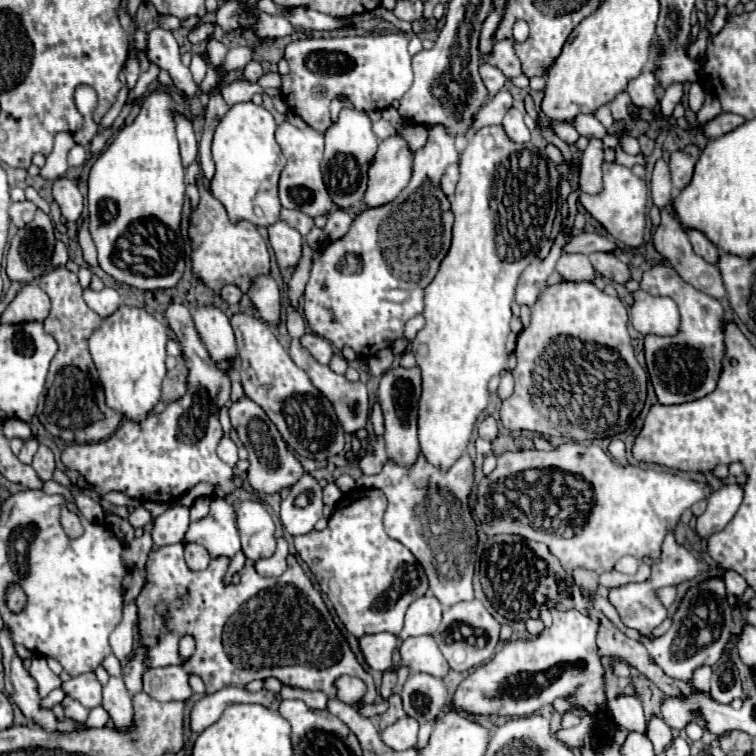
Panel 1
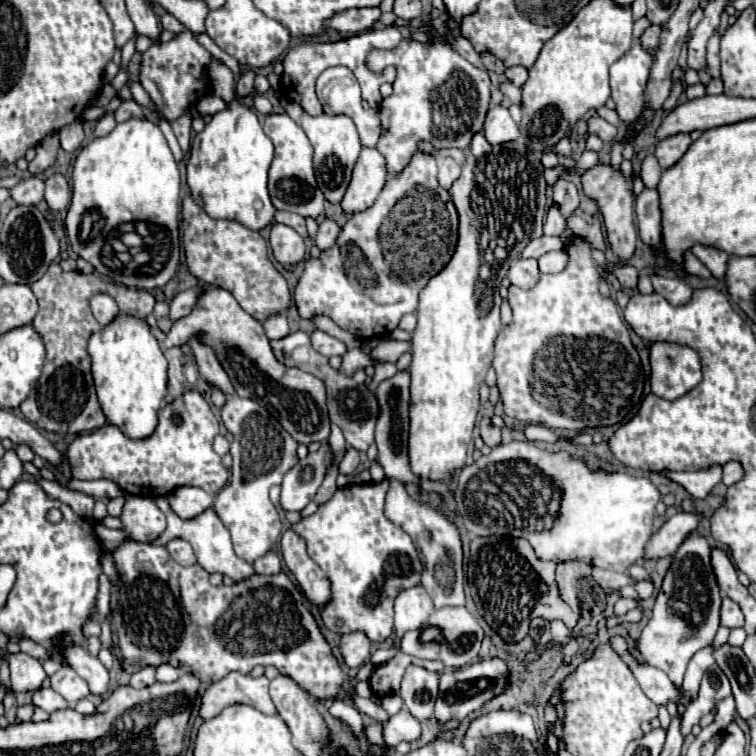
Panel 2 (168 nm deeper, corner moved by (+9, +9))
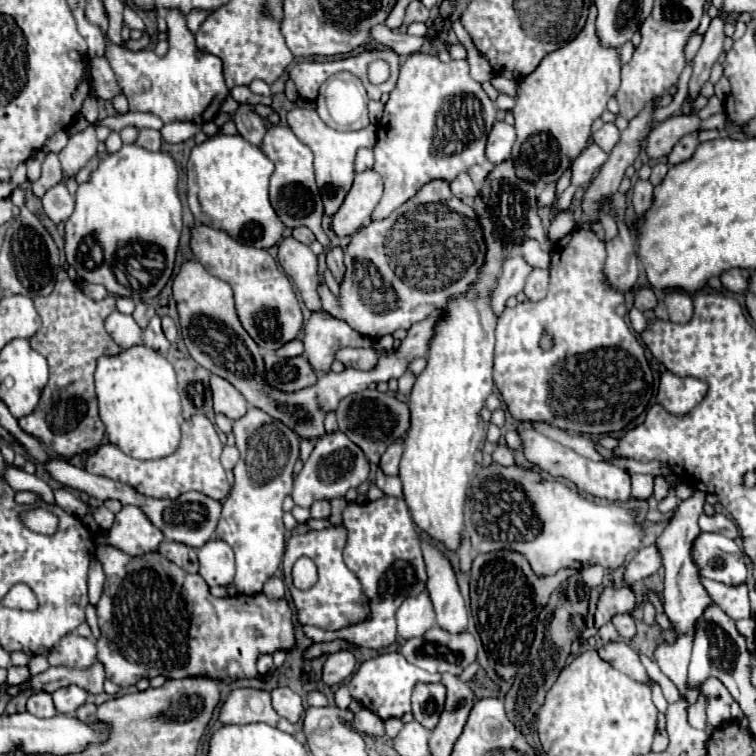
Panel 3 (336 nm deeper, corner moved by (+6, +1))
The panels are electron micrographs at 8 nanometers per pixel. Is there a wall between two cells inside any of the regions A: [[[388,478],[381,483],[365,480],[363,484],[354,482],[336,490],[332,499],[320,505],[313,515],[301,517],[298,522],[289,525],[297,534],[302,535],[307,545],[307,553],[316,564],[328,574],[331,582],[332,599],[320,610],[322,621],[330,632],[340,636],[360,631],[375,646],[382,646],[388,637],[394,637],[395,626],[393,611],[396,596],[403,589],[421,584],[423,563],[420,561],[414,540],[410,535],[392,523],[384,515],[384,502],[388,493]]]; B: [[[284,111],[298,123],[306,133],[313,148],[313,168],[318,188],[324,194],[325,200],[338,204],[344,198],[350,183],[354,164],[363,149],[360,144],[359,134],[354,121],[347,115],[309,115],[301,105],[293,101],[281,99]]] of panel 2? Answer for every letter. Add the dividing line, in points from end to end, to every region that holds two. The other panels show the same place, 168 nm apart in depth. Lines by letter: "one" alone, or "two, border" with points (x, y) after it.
A: one
B: one

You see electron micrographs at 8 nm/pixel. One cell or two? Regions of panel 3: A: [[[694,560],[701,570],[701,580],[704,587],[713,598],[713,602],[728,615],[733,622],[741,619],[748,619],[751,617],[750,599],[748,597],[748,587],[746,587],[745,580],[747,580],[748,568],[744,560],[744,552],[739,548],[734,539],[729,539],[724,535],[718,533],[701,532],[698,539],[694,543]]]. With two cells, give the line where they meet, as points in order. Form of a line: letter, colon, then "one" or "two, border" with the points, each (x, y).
A: two, border (702, 577), (711, 578), (728, 585), (744, 584)

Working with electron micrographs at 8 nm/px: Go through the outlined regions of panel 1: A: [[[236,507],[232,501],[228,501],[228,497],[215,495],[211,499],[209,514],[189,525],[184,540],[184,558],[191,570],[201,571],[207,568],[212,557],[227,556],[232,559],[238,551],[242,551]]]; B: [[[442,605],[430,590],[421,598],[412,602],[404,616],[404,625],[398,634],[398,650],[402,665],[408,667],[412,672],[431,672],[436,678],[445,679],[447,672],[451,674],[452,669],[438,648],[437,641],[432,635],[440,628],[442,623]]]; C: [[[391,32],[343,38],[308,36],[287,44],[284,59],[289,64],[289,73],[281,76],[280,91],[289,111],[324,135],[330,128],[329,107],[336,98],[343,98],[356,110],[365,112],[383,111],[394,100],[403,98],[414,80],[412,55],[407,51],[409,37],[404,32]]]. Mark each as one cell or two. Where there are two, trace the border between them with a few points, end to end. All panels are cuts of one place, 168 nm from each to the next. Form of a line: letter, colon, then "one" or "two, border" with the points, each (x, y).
A: two, border (184, 543), (199, 543), (212, 556)
B: two, border (431, 635), (416, 635), (407, 637), (399, 642)
C: one

